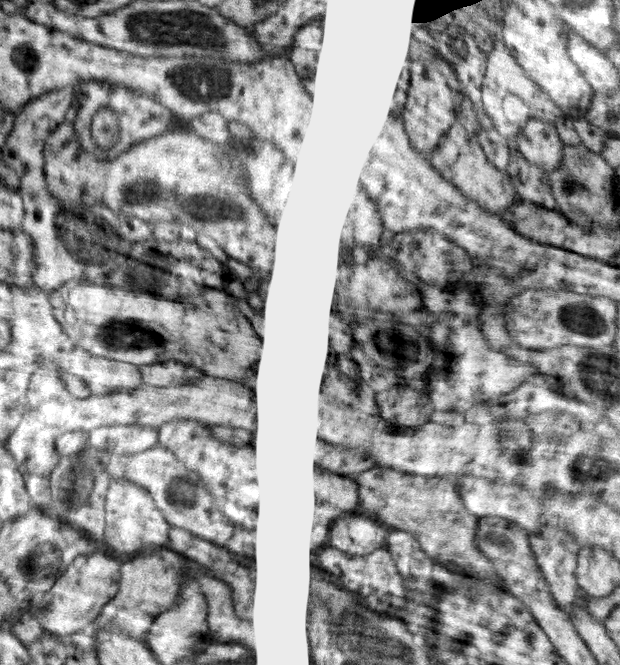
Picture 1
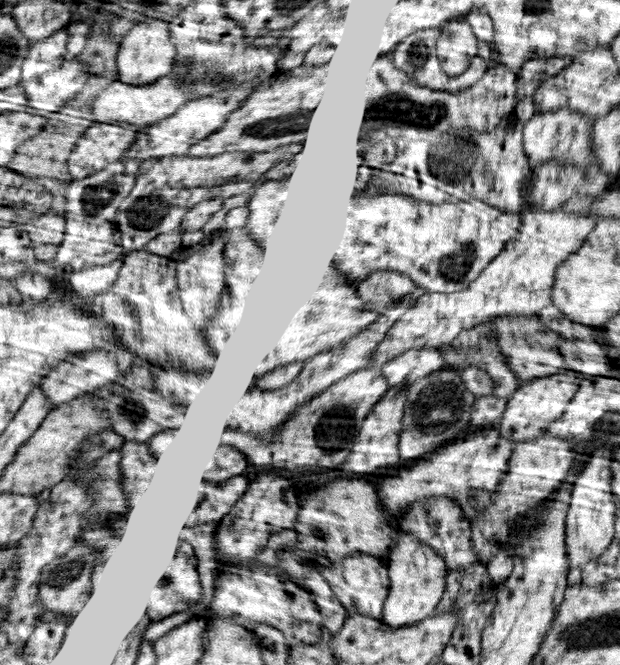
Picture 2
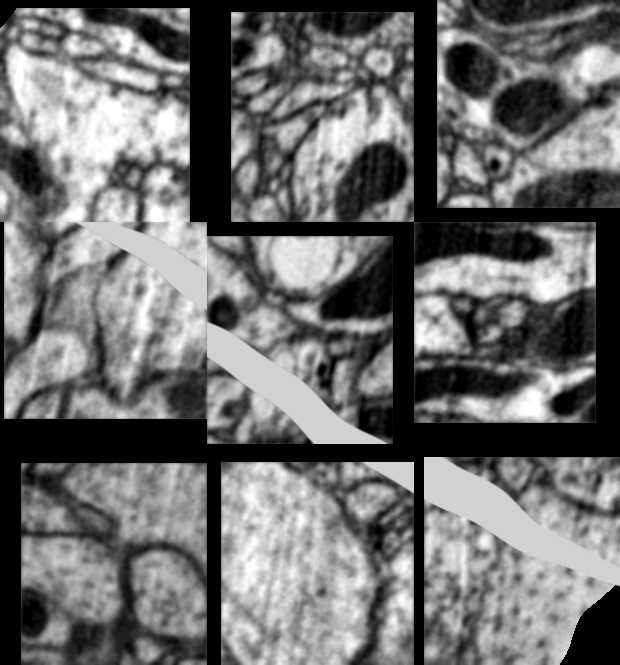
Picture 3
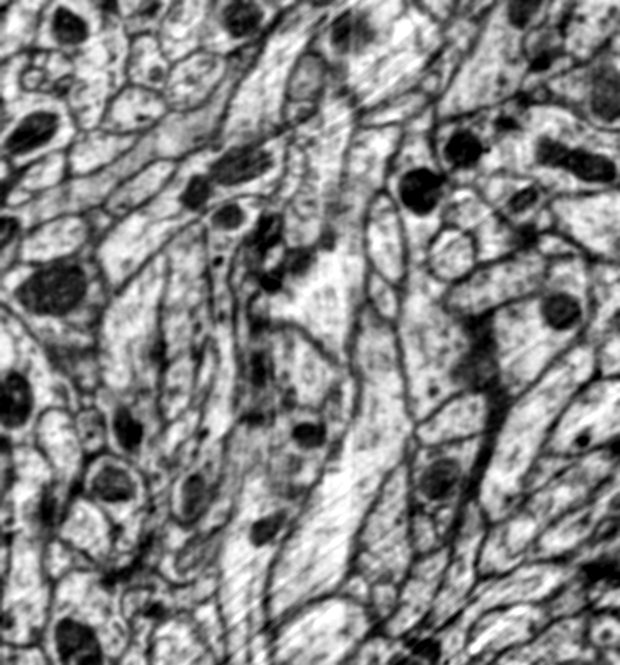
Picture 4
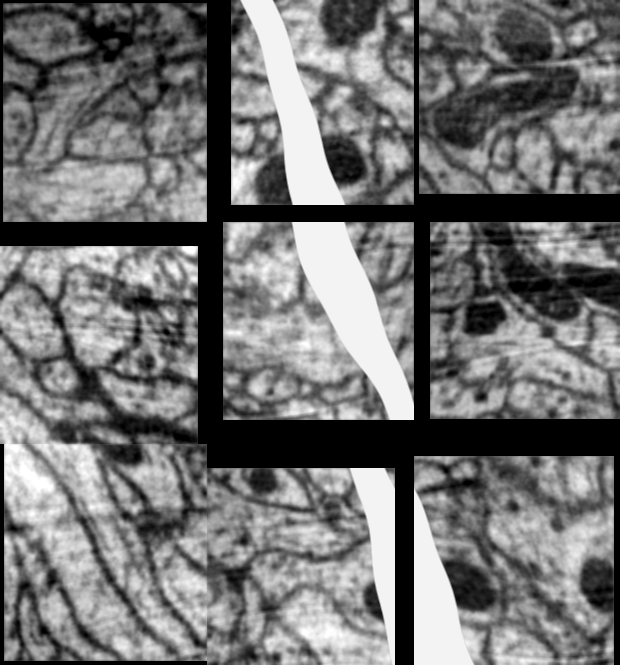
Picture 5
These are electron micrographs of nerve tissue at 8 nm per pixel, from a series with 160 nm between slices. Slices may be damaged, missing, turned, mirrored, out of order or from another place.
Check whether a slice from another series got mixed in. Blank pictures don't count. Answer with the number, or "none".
3

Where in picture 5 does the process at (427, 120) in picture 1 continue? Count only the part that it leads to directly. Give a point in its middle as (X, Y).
(533, 154)

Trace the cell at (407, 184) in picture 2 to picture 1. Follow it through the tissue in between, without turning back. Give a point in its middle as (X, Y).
(67, 243)

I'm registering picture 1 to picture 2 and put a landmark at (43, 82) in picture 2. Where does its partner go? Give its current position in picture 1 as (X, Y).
(515, 198)

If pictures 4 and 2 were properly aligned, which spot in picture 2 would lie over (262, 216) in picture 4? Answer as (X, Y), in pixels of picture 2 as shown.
(149, 235)

